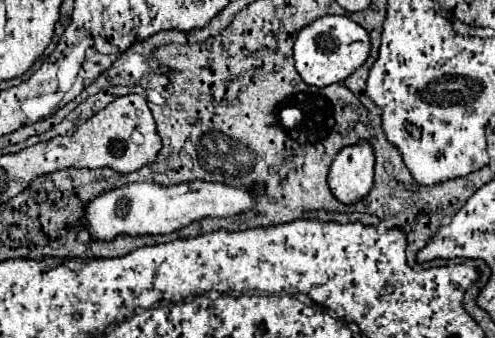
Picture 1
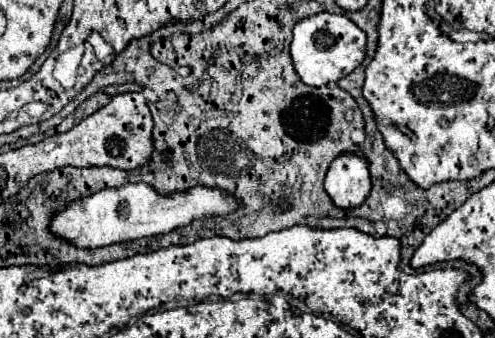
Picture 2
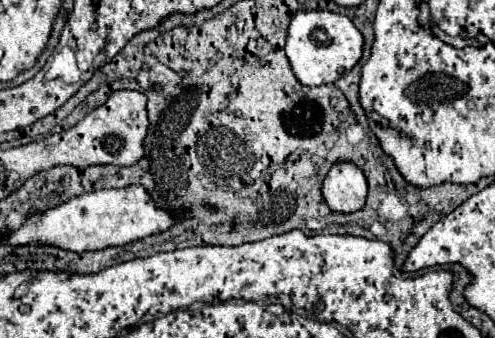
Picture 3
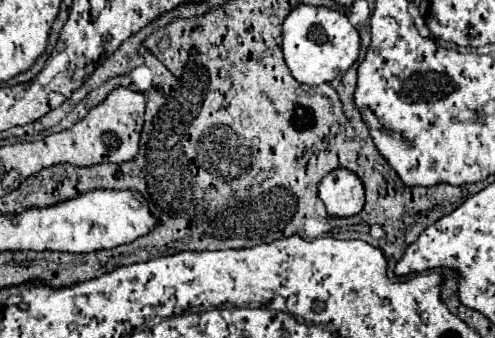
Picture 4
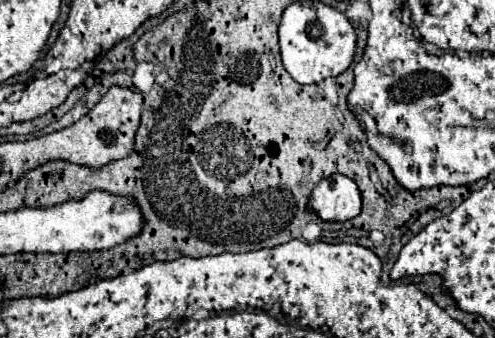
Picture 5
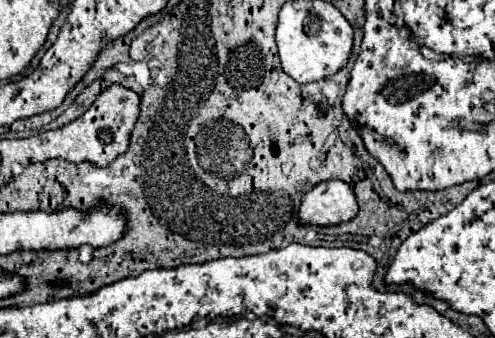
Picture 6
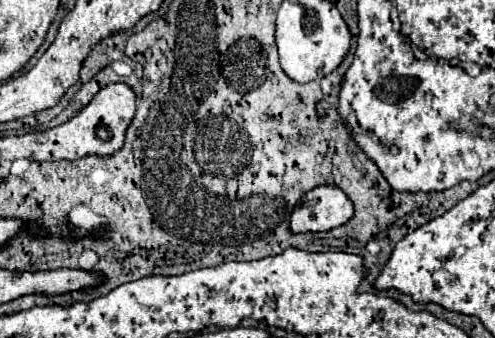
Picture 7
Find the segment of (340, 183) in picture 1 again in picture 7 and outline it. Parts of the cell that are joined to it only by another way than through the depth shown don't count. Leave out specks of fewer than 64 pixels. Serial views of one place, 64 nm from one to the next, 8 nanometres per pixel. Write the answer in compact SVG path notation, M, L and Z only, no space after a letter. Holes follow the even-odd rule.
M318 186L302 196L290 214L290 232L326 232L346 224L354 214L352 202L340 188Z

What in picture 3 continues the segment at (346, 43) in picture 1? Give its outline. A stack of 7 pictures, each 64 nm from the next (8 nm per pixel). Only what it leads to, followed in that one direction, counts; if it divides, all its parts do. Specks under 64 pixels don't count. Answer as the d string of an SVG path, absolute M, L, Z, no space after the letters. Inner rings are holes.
M300 10L288 24L286 56L296 78L304 86L320 86L332 84L340 76L350 72L362 56L362 44L362 34L348 16L328 10Z

